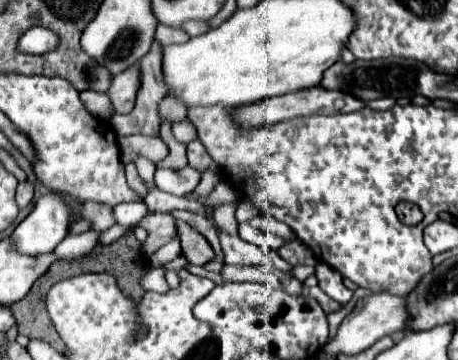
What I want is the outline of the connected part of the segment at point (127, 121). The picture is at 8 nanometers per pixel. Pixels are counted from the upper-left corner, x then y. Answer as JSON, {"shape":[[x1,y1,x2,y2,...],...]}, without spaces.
{"shape":[[153,42,149,54,139,60,141,88,137,92,137,104,131,114,115,114,111,126,117,136,159,136,159,102,165,98,165,82,161,70,161,46]]}

